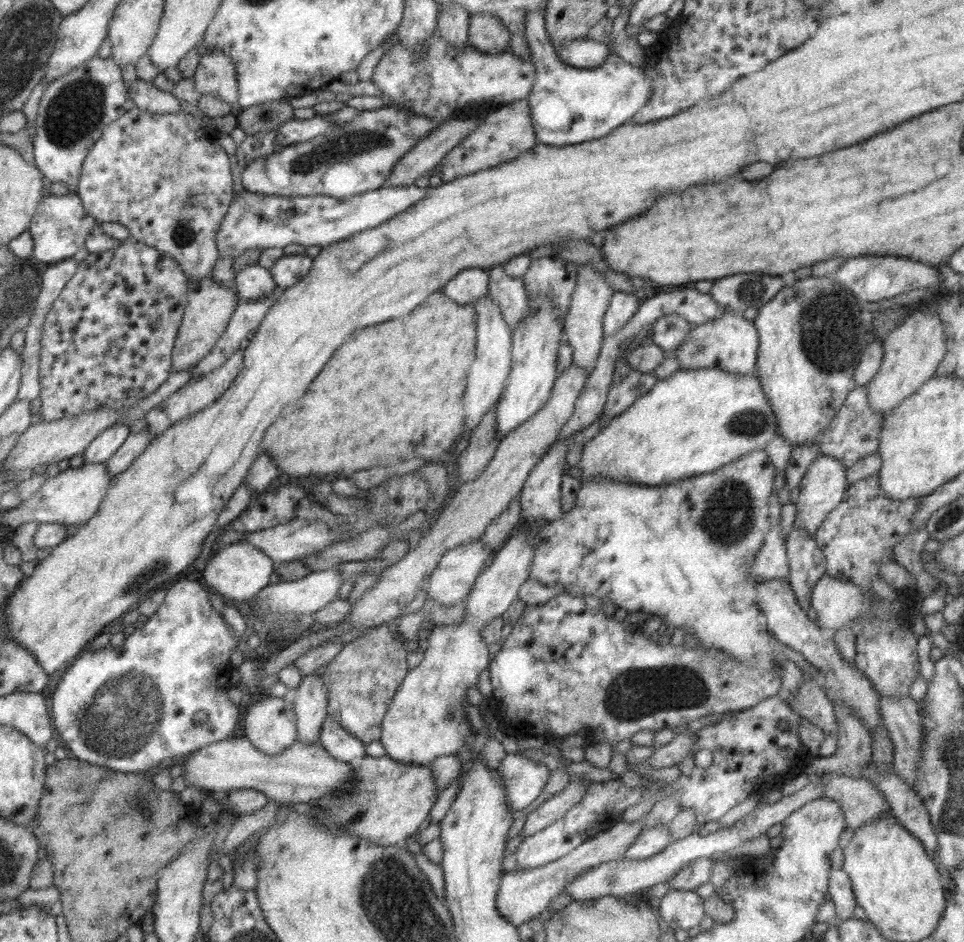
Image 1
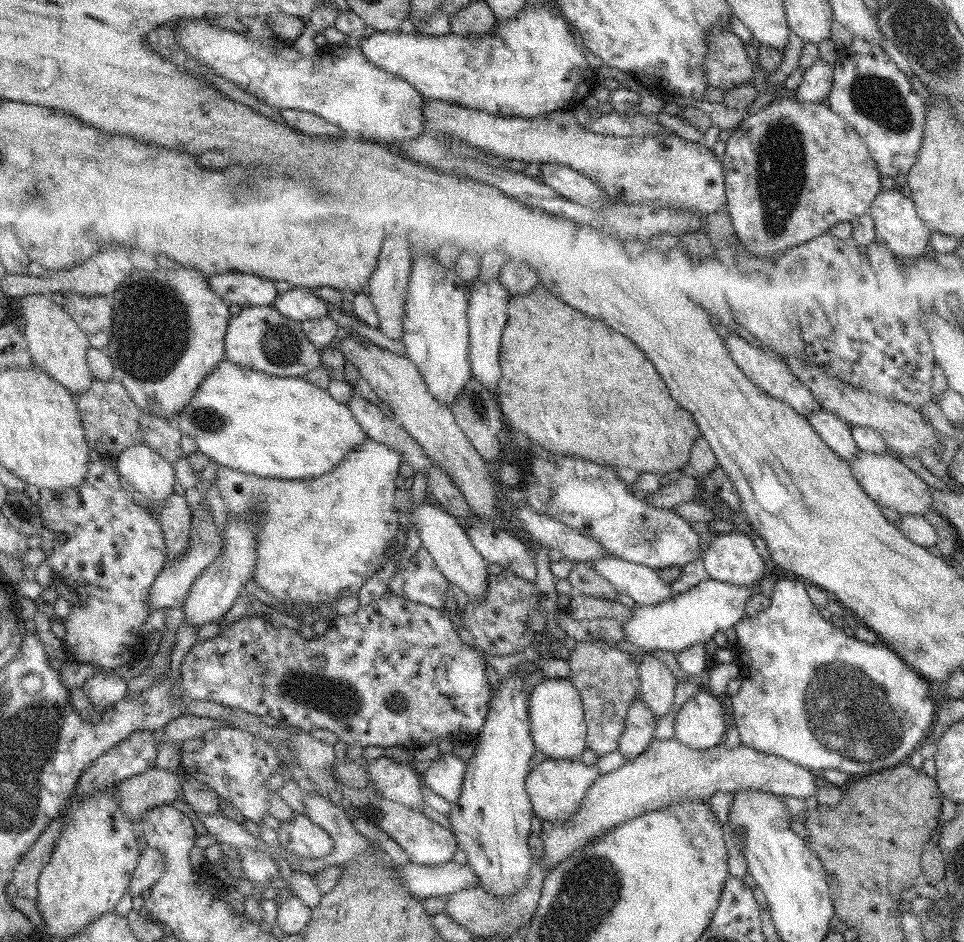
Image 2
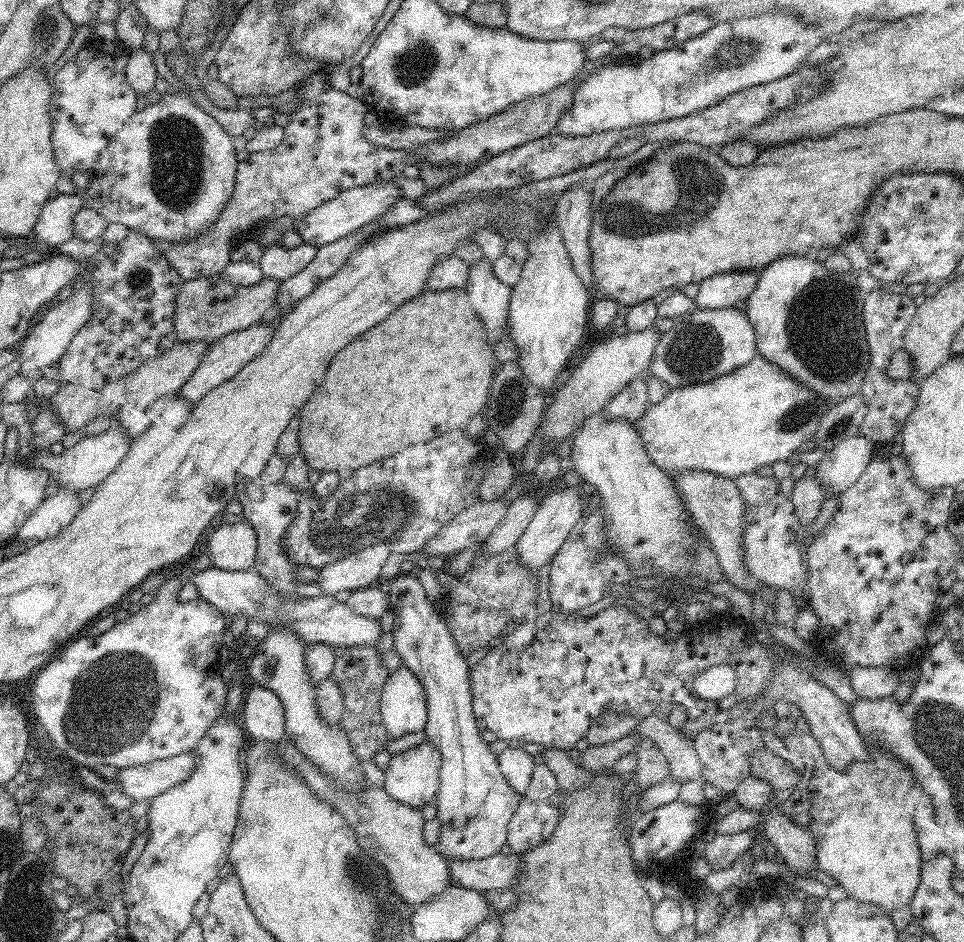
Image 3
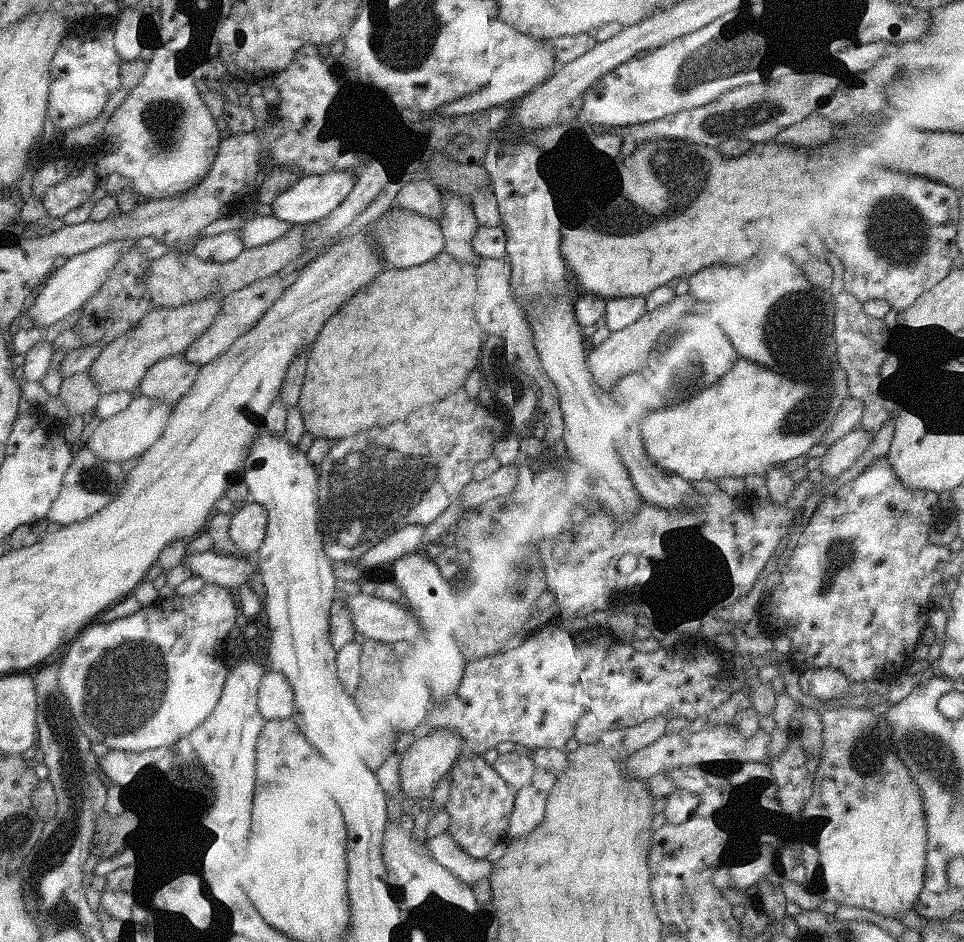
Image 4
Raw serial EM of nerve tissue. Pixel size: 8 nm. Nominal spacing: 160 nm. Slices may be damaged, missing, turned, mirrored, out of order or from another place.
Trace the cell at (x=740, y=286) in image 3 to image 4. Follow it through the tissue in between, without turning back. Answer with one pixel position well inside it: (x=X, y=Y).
(x=712, y=283)

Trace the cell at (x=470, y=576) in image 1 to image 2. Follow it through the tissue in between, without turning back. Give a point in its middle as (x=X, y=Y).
(x=496, y=546)

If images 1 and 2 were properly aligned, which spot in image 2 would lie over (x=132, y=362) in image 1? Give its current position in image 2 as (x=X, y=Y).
(x=842, y=363)

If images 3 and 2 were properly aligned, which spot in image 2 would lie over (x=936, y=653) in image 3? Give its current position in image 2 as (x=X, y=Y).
(x=49, y=648)

